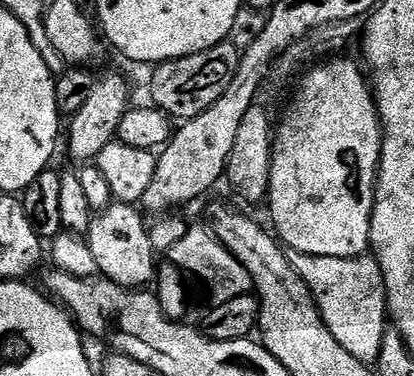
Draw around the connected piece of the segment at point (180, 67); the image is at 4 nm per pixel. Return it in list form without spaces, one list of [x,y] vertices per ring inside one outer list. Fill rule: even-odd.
[[[227,40],[192,56],[157,63],[153,67],[154,75],[150,78],[149,101],[174,120],[195,118],[200,116],[200,112],[212,108],[212,104],[216,104],[216,100],[228,92],[228,84],[232,84],[232,76],[236,76],[240,50],[232,43]]]

